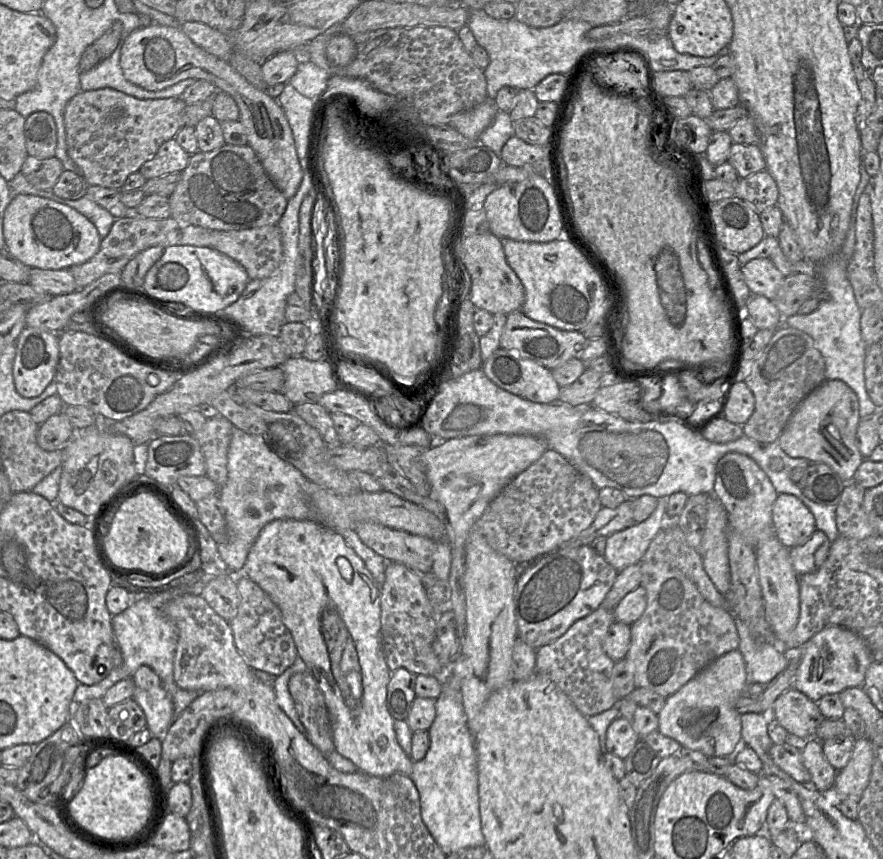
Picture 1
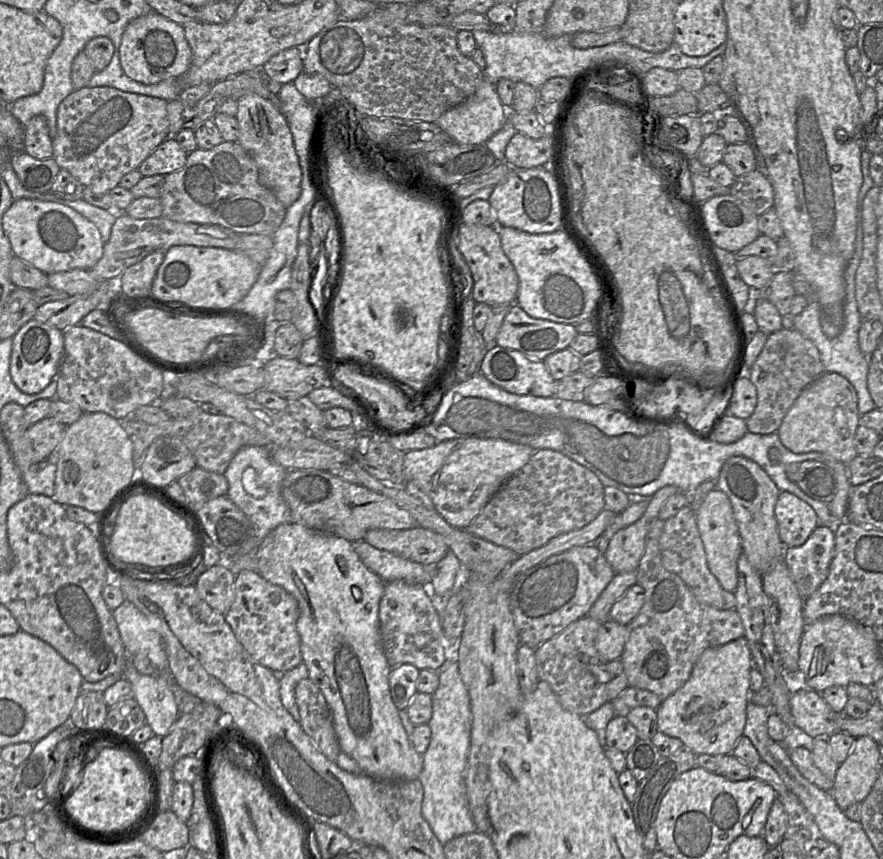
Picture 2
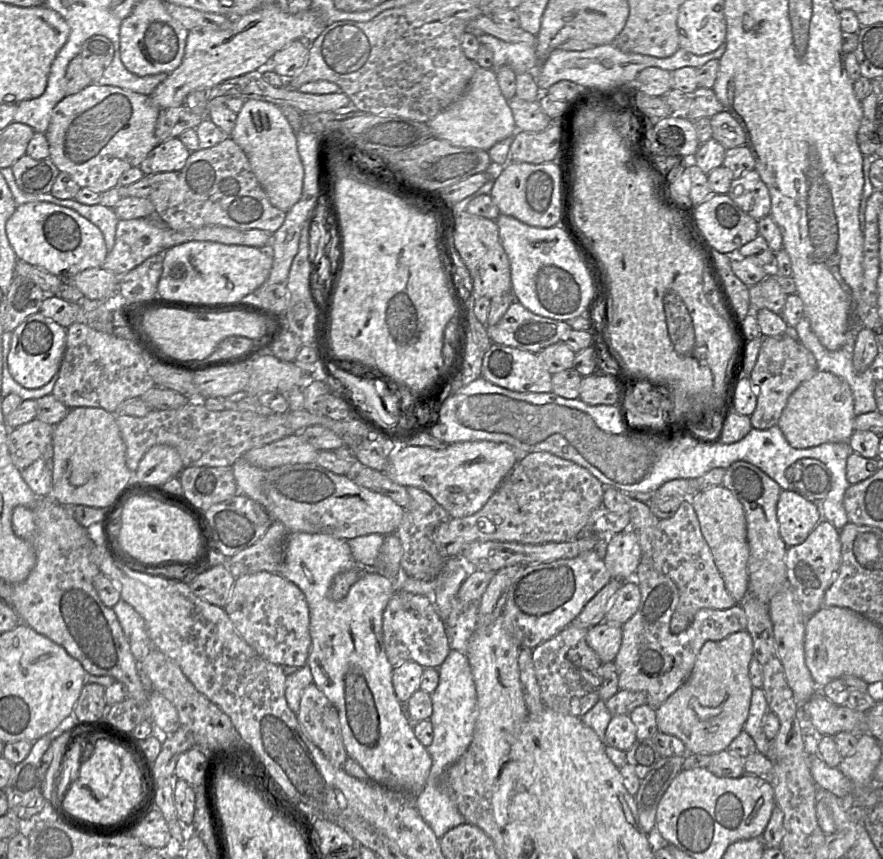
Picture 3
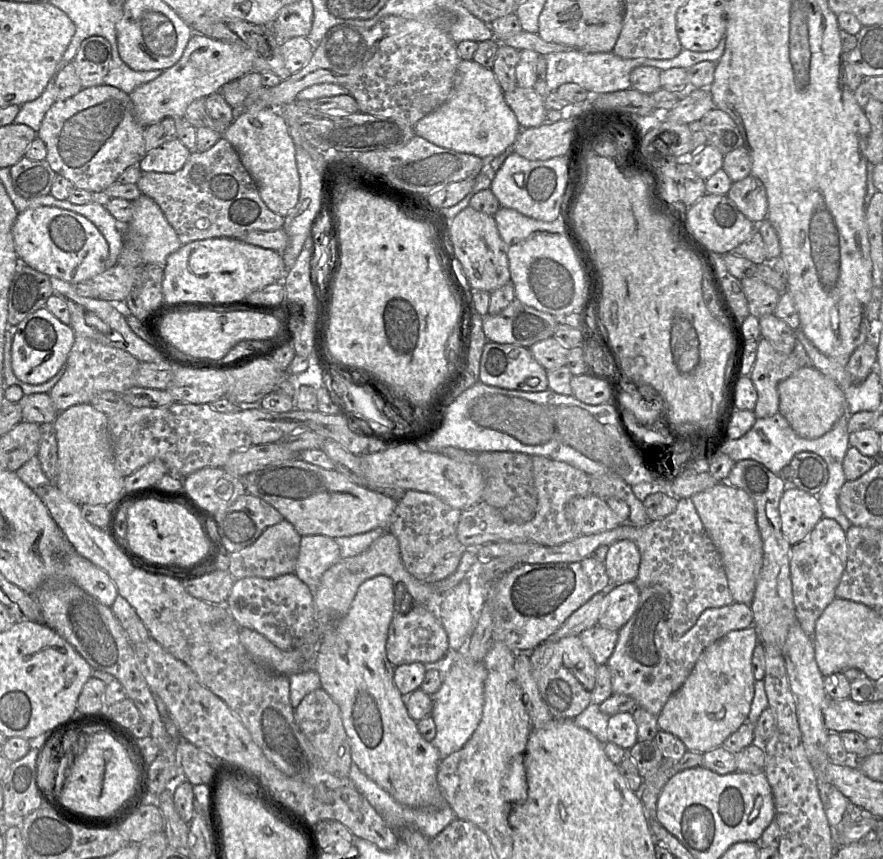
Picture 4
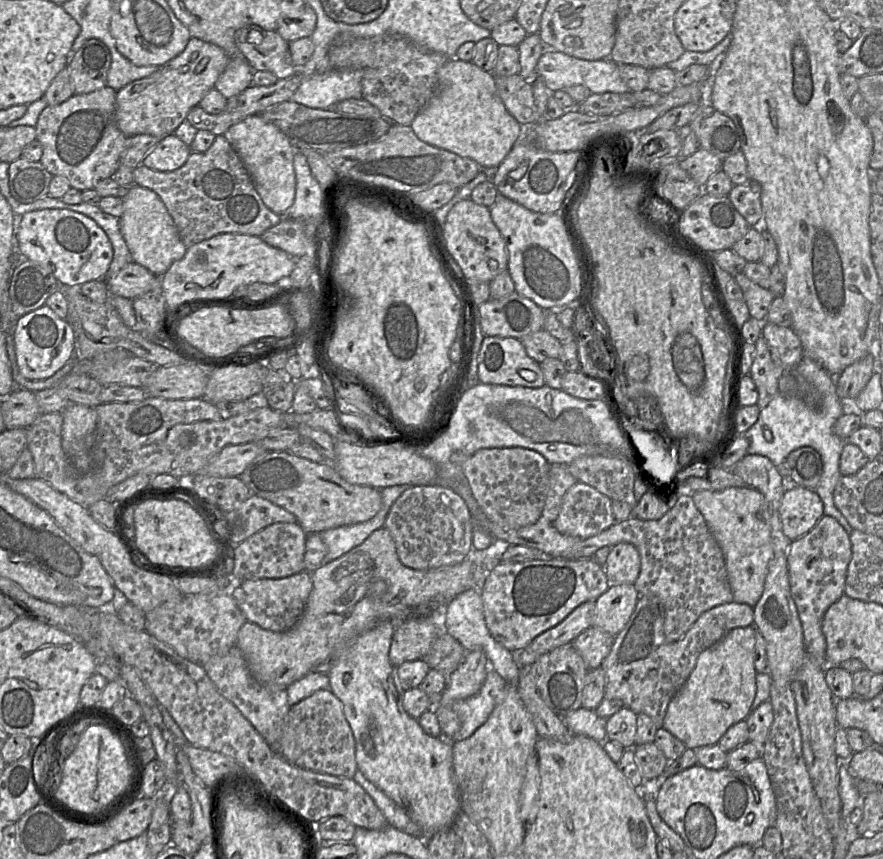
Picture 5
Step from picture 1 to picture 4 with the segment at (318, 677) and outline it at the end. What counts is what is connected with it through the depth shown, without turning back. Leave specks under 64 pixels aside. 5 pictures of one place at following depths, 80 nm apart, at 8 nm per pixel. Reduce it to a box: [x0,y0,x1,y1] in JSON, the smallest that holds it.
[294,534,449,807]

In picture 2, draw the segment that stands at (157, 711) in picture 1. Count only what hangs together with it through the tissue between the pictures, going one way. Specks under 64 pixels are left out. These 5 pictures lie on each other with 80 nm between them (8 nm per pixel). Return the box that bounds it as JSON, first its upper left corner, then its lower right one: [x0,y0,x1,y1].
[123,654,180,736]

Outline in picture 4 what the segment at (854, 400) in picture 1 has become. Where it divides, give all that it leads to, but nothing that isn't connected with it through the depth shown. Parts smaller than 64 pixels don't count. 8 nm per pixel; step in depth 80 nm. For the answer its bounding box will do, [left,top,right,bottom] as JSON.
[777,366,847,439]

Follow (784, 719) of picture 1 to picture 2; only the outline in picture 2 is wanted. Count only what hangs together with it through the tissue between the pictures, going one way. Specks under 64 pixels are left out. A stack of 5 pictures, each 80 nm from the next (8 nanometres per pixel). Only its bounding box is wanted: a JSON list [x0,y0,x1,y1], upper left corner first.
[789,687,844,739]

